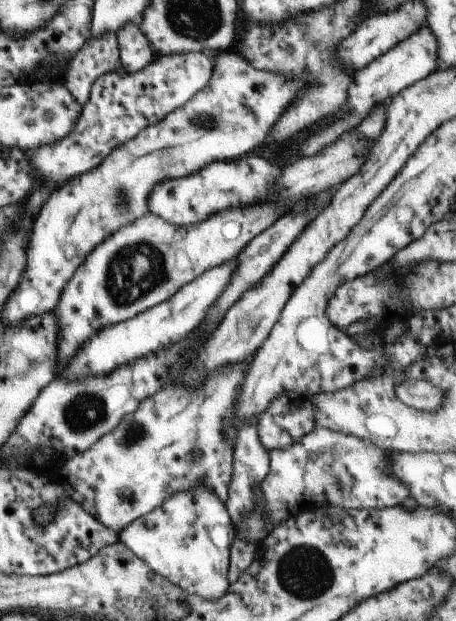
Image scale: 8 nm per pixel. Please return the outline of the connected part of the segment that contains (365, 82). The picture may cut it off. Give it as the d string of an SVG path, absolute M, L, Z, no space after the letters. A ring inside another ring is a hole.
M423 24L411 36L398 42L393 48L384 52L363 68L355 69L347 91L345 104L347 108L338 115L338 120L333 122L329 128L323 129L323 132L319 132L317 136L307 138L305 144L301 146L301 154L303 156L311 156L311 154L319 152L323 146L331 144L343 132L347 132L349 128L353 128L355 124L359 124L361 118L372 110L371 106L375 106L379 102L389 102L400 90L437 70L437 49L438 42L436 36L431 32L427 24Z

